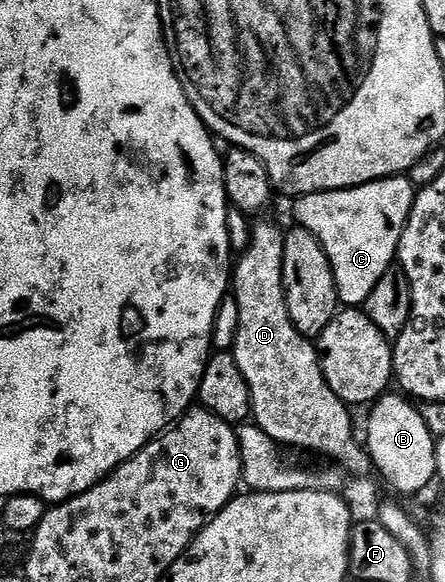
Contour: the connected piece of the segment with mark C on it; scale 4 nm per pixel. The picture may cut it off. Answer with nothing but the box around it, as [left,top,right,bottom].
[293,177,415,308]

